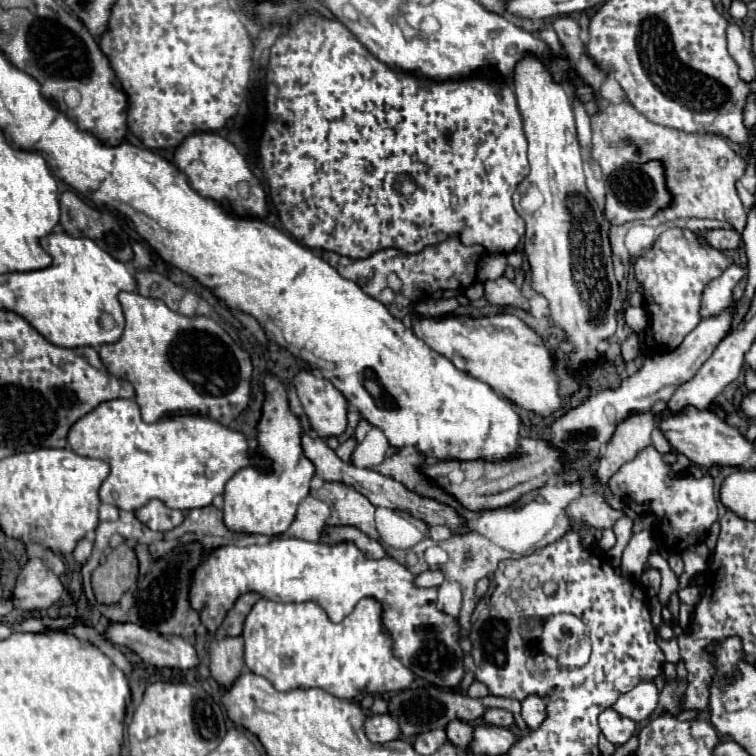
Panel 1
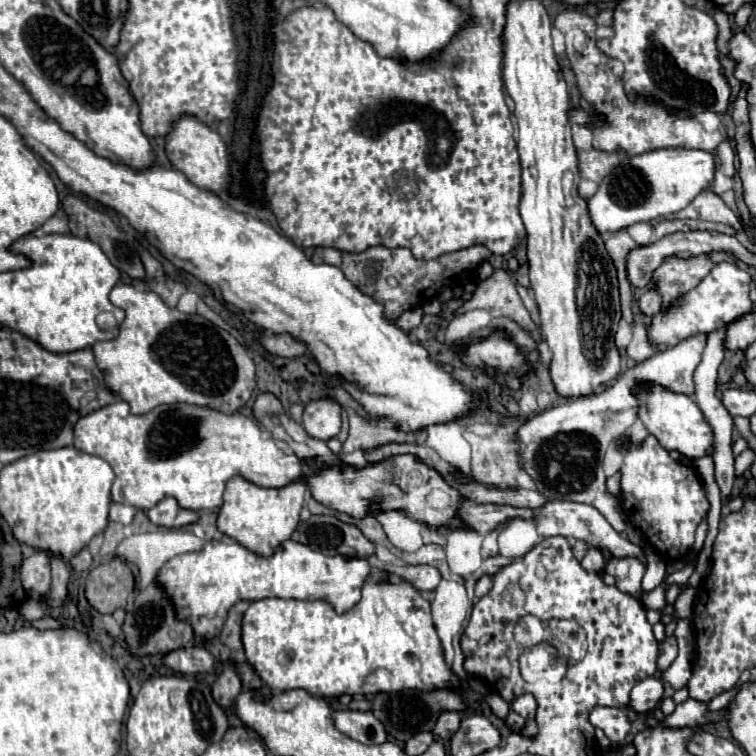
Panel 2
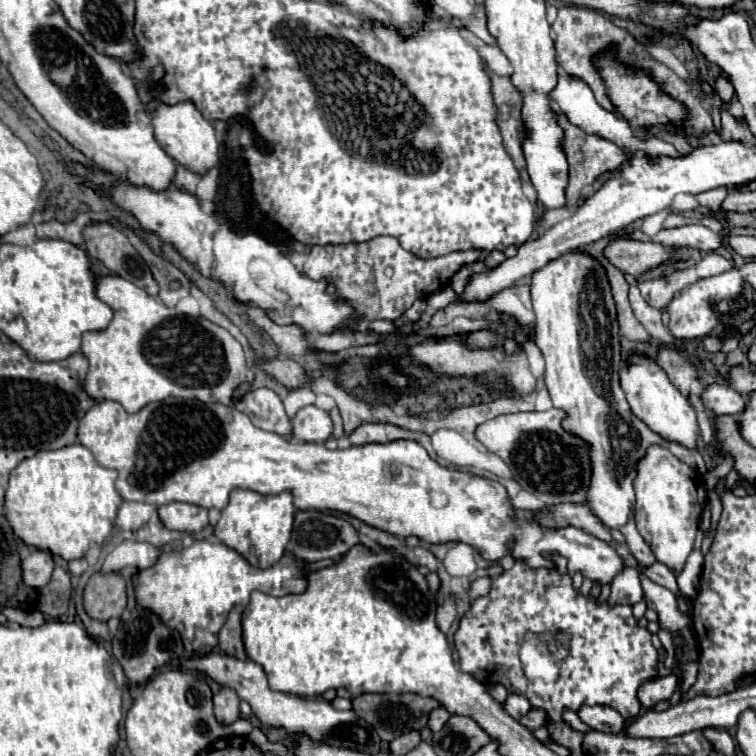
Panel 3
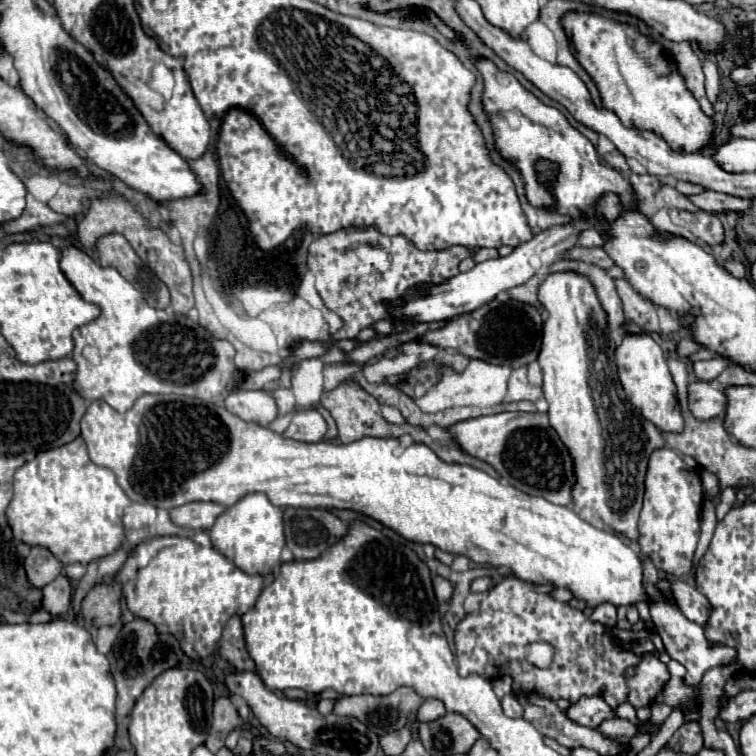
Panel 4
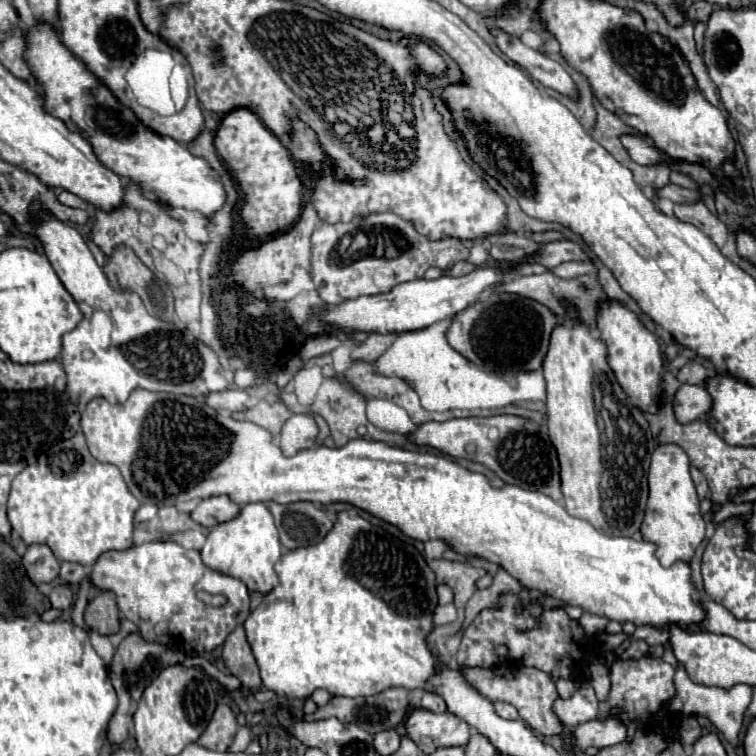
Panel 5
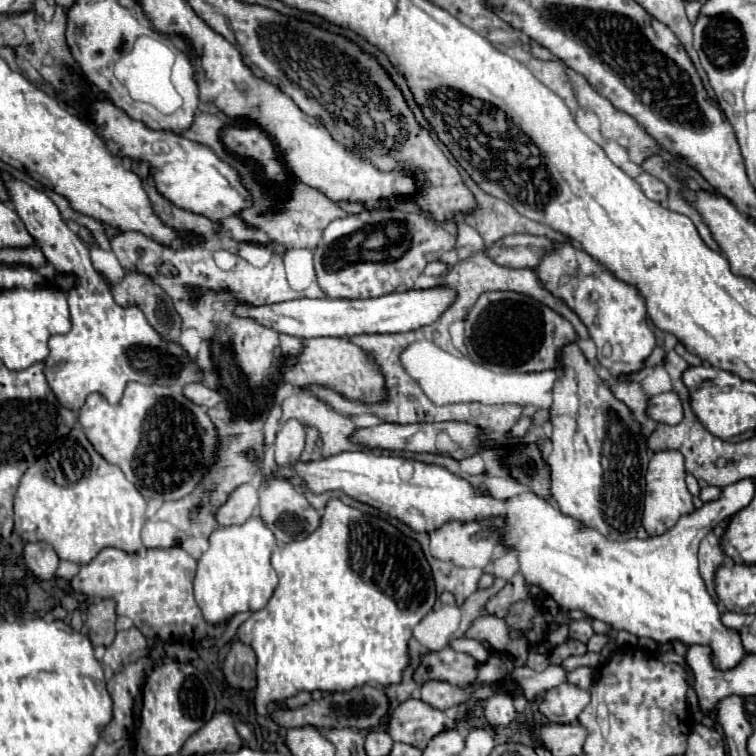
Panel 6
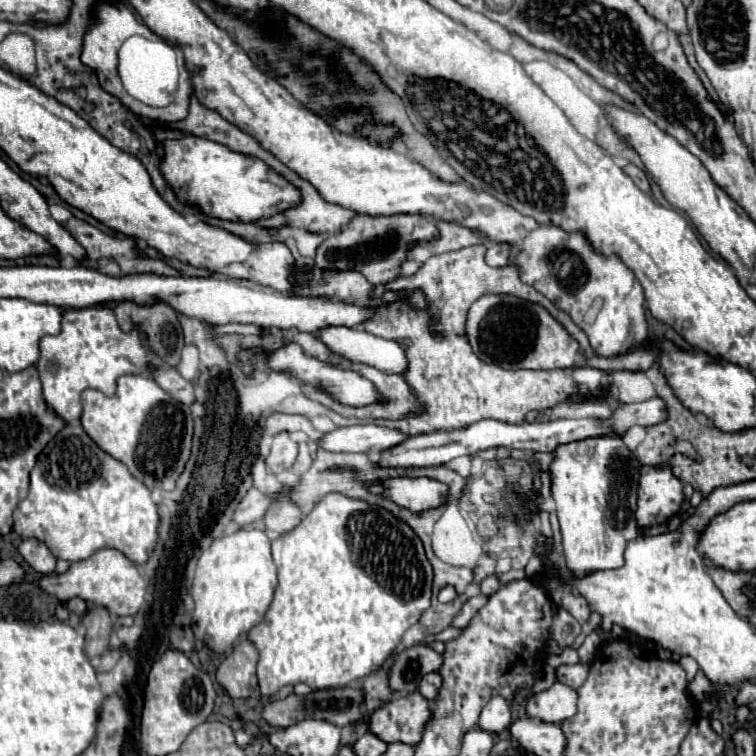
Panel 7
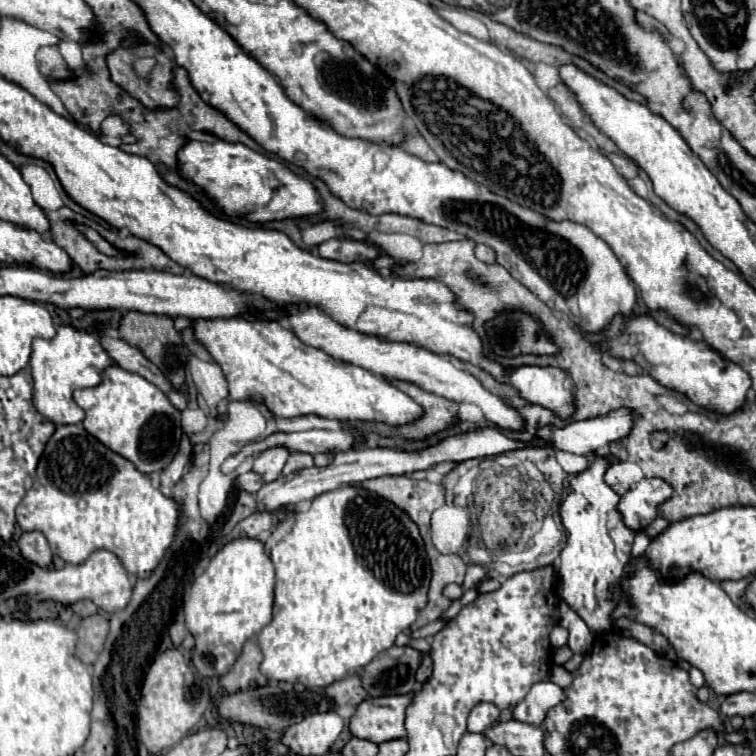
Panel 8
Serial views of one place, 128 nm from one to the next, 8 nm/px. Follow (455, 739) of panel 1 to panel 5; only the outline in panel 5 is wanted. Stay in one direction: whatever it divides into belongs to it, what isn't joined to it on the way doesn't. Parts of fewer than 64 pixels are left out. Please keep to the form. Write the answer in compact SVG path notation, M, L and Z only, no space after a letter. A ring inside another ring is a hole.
M424 692L420 708L424 708L424 710L430 710L430 712L444 712L444 710L446 710L446 704L444 704L444 700L442 700L438 694Z

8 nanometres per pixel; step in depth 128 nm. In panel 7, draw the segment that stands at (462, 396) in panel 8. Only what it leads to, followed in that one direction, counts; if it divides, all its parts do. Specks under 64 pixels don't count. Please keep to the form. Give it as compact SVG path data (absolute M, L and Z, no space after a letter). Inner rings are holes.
M328 328L328 332L318 334L324 344L332 348L332 352L342 354L348 360L372 364L388 374L402 374L408 366L404 350L398 342L372 336L362 328Z

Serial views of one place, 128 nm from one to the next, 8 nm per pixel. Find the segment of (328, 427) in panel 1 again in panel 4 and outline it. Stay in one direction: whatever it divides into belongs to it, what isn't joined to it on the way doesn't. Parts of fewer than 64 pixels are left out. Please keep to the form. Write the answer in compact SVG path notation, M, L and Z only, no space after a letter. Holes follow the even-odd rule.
M300 410L294 412L290 426L284 436L300 442L320 442L326 434L326 422L318 410Z

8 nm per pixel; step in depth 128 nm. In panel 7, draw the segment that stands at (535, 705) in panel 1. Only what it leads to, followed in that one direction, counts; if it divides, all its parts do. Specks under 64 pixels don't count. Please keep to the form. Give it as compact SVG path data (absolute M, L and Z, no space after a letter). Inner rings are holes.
M494 696L480 714L478 720L480 728L486 732L494 732L494 734L502 734L510 728L512 724L512 714L510 714L510 702L502 696Z

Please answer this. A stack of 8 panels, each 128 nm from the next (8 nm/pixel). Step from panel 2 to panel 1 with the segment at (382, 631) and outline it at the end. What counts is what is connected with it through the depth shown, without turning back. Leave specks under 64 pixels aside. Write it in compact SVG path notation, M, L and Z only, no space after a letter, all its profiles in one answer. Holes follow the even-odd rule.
M262 598L250 610L242 632L246 642L246 650L244 650L246 666L254 674L268 678L278 690L322 688L328 694L342 700L354 700L364 688L368 694L386 694L386 692L404 690L410 686L414 676L392 654L392 640L382 630L380 614L382 614L380 602L372 598L362 598L350 616L346 616L340 624L332 624L326 612L314 602L292 604L292 602L272 602Z

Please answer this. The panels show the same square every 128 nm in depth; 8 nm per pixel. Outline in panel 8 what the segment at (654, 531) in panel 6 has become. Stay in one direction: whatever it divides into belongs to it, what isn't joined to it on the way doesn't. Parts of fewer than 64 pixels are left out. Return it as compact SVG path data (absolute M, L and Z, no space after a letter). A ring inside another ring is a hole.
M642 478L636 488L624 494L620 500L620 512L624 512L624 524L632 530L644 530L658 518L660 506L670 500L674 488L662 478Z

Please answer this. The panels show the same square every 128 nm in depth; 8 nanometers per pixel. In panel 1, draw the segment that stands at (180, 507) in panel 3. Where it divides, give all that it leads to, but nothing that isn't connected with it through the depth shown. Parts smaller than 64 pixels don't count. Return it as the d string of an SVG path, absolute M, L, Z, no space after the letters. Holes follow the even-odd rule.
M150 500L146 506L138 508L134 514L150 530L160 530L160 532L168 532L184 520L184 514L180 510L170 510L160 500Z

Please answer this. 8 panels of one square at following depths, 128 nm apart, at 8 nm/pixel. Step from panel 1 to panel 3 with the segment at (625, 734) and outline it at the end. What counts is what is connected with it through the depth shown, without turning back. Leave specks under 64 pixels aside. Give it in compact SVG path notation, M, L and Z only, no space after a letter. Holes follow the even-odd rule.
M582 706L578 716L584 724L598 732L606 734L620 734L624 730L624 718L610 706Z

